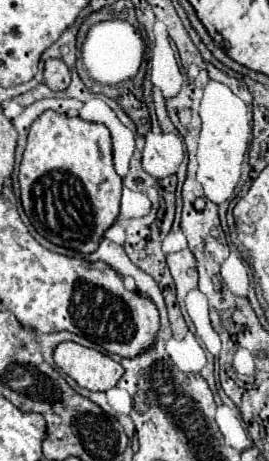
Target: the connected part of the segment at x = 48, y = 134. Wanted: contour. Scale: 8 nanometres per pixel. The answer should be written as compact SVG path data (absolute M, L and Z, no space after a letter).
M44 112L28 132L18 180L30 224L56 246L90 254L118 218L122 178L114 170L112 138L104 124Z

